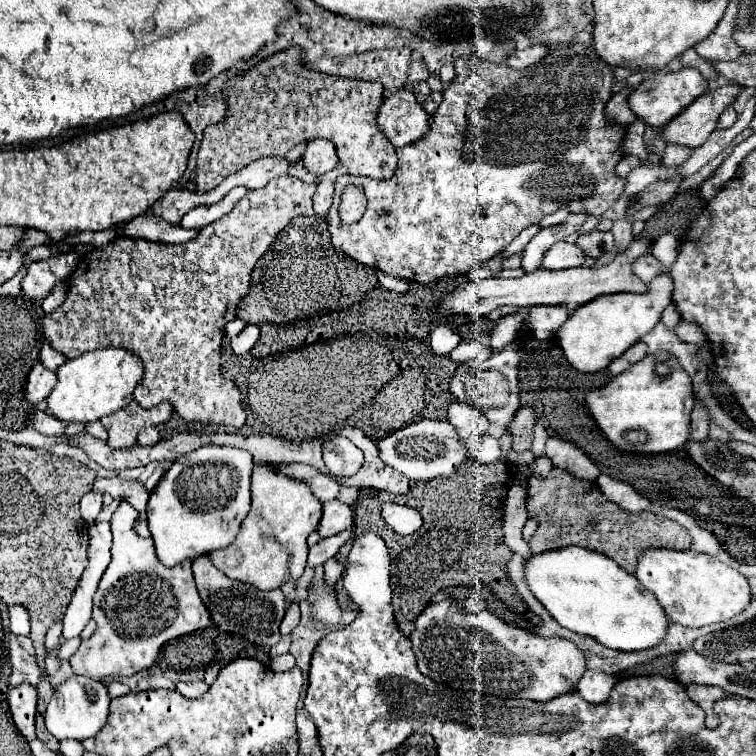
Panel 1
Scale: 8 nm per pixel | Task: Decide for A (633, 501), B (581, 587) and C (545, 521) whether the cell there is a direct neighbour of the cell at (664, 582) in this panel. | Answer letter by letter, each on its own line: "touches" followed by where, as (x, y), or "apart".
A: apart
B: touches (653, 595)
C: touches (657, 547)

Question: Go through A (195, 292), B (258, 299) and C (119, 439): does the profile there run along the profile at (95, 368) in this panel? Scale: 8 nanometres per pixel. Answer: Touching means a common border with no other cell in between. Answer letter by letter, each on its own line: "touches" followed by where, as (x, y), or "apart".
A: touches (120, 347)
B: apart
C: touches (116, 410)

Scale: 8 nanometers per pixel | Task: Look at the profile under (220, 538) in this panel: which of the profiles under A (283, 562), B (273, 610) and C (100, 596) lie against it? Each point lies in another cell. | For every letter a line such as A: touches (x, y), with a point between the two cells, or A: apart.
A: touches (243, 519)
B: touches (200, 556)
C: touches (161, 561)

